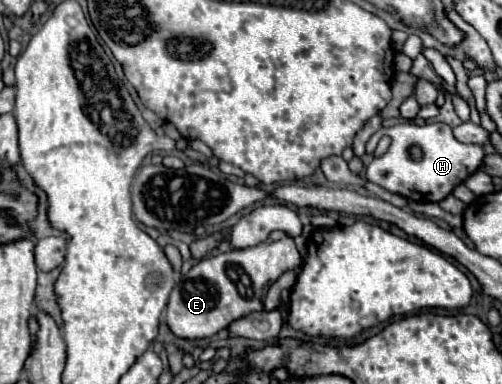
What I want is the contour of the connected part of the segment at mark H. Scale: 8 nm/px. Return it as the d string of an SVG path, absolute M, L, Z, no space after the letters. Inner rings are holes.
M401 122L397 126L381 128L379 136L381 134L387 134L391 138L391 146L383 156L373 158L373 162L367 166L367 180L415 202L423 202L429 198L431 202L441 202L445 196L453 192L457 184L461 184L465 178L469 178L469 174L479 170L481 160L485 156L479 144L457 142L457 138L451 132L451 126L447 124L433 122L427 126L415 126ZM413 146L421 148L421 160L411 158L409 148Z

